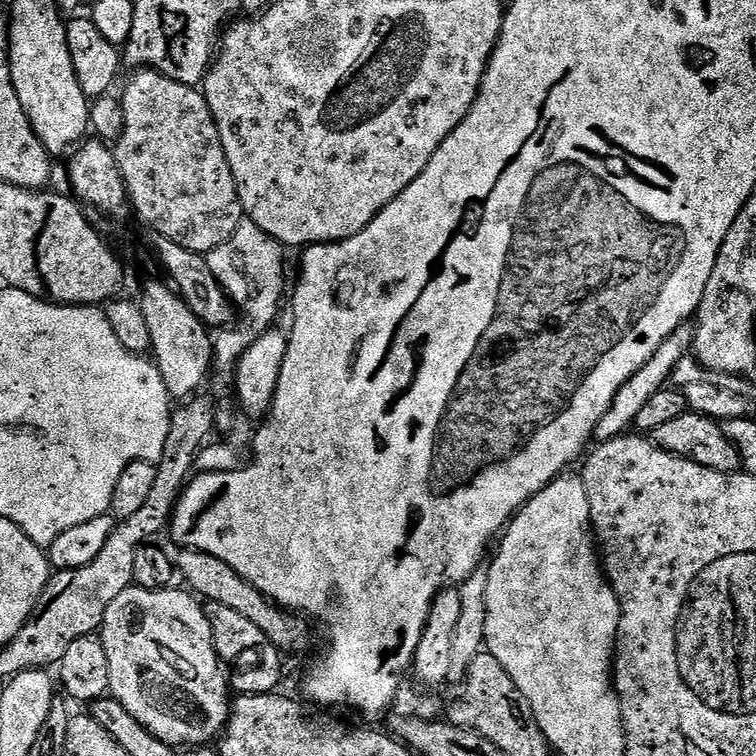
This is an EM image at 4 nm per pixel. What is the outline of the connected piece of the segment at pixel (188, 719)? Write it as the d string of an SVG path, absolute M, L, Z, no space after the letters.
M135 586L122 590L122 594L118 594L118 598L114 598L114 602L110 602L110 610L106 610L106 618L102 622L98 635L100 641L104 643L106 662L110 666L108 692L111 699L122 702L122 706L126 706L126 710L130 710L132 717L147 732L154 734L162 742L173 746L208 746L223 733L225 725L228 724L228 717L232 715L229 697L224 697L224 691L229 691L230 688L230 676L220 655L216 652L210 622L204 613L204 604L191 591L185 590L183 587L146 590Z

